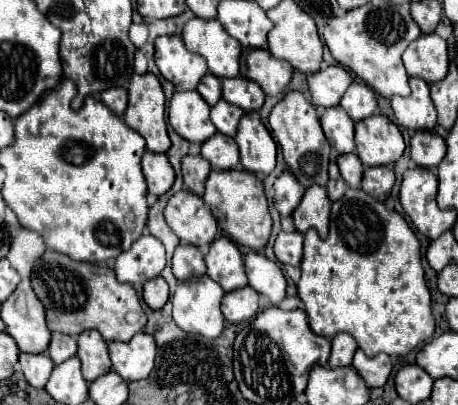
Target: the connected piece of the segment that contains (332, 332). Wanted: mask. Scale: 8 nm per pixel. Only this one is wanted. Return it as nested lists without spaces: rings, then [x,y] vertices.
[[[349,189],[345,197],[333,203],[329,237],[317,237],[315,229],[305,233],[305,255],[301,261],[301,279],[297,291],[305,303],[311,329],[323,337],[335,337],[345,331],[355,337],[359,349],[369,357],[377,353],[403,357],[415,349],[421,341],[427,341],[435,331],[431,313],[431,295],[425,285],[425,273],[421,265],[419,239],[409,223],[397,211],[389,211],[381,201],[363,193],[361,189]]]

